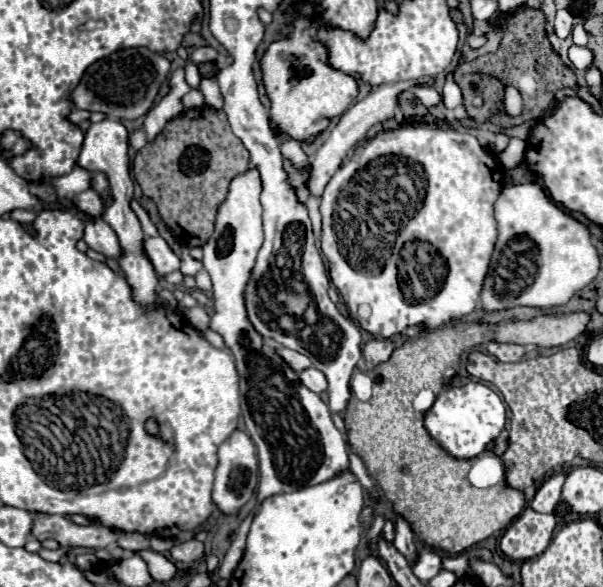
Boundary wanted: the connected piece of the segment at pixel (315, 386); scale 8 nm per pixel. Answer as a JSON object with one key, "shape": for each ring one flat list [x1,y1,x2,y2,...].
{"shape":[[305,368,303,372,299,372,299,382,317,394,321,394,327,388,327,380,317,368]]}

